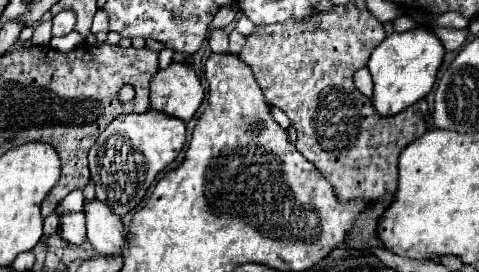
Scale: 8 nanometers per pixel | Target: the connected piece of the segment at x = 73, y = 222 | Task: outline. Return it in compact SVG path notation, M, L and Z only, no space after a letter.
M70 213L60 219L60 237L68 245L82 245L86 241L86 217L84 213Z

